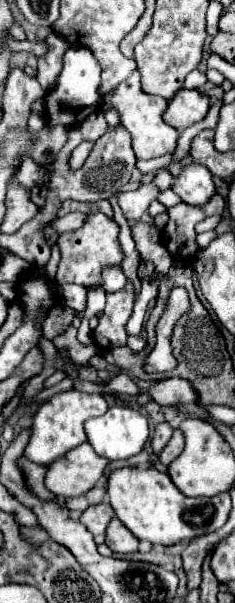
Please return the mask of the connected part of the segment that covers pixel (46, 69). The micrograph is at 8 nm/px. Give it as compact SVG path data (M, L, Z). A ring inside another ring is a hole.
M51 31L45 37L47 43L47 53L43 57L39 57L39 67L37 67L37 79L41 83L41 87L45 91L53 89L57 75L61 71L63 65L63 53L69 49L69 43L65 43L65 39L61 39L61 35L57 35L55 31Z

